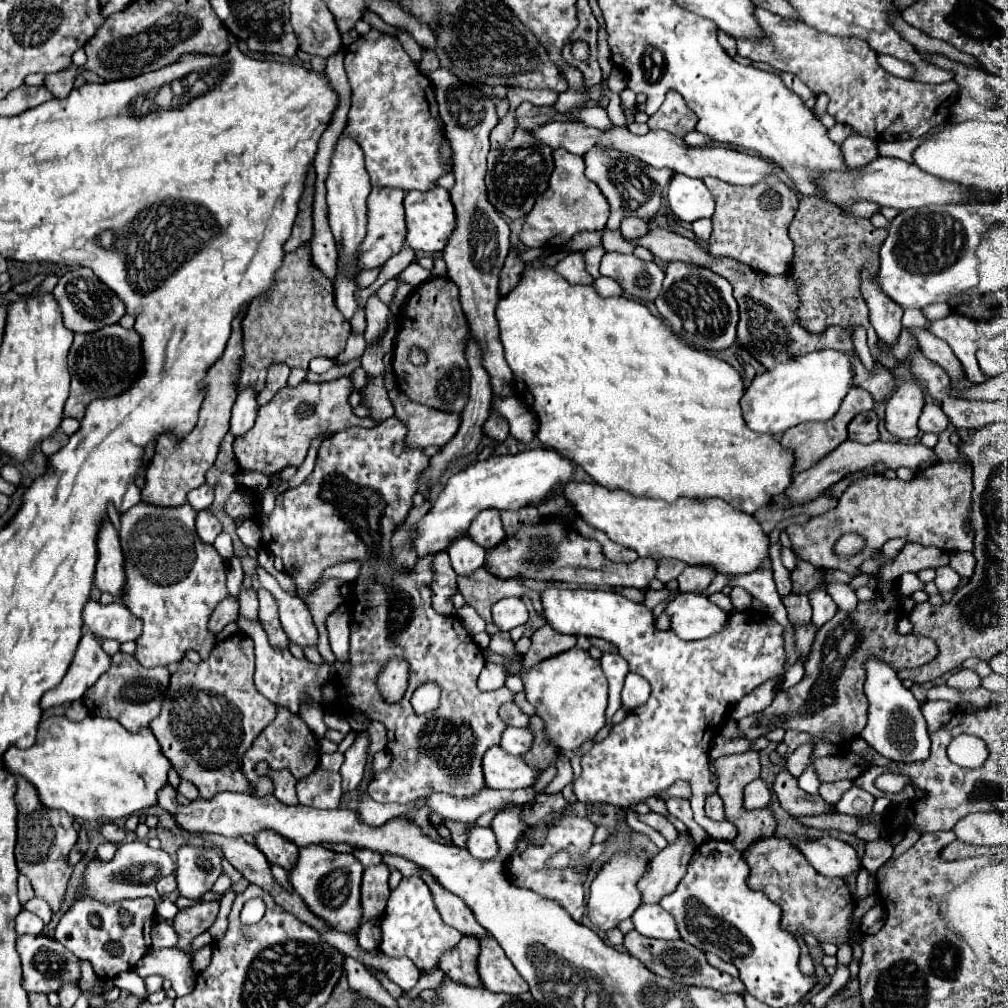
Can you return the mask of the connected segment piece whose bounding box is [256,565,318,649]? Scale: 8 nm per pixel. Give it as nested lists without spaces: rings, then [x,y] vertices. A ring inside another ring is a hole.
[[[260,565],[256,567],[256,577],[258,577],[258,583],[276,597],[278,611],[280,611],[280,623],[286,635],[290,637],[290,641],[302,649],[318,647],[318,629],[306,605],[300,603],[298,597],[282,591],[278,581]]]

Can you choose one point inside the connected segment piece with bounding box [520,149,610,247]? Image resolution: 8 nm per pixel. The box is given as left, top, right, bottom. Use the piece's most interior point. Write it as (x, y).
(572, 204)

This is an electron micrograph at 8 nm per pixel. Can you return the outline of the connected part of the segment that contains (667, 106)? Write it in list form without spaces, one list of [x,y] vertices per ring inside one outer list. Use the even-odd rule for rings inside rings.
[[[670,91],[666,95],[666,101],[662,103],[662,107],[648,119],[648,127],[652,131],[664,129],[664,131],[670,131],[680,137],[694,131],[696,123],[698,123],[696,115],[686,107],[684,99],[676,91]]]

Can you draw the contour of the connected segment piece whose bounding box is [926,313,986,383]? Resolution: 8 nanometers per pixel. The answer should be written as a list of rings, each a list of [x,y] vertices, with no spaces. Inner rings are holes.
[[[948,313],[942,319],[928,321],[926,329],[950,345],[954,355],[960,359],[966,375],[974,383],[986,381],[986,375],[978,369],[978,363],[976,363],[978,335],[976,335],[976,321],[974,319],[968,319],[966,315]]]

